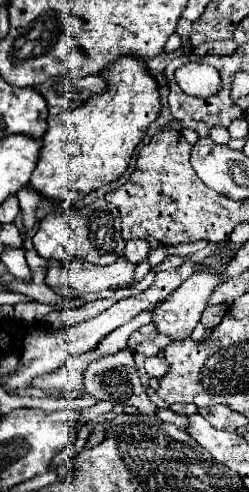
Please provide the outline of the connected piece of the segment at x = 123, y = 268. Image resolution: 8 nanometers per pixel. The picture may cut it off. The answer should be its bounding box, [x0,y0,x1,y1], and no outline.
[61,257,135,293]

